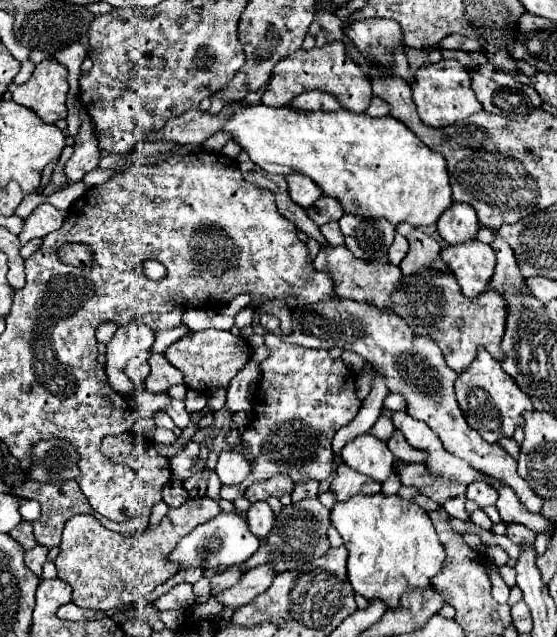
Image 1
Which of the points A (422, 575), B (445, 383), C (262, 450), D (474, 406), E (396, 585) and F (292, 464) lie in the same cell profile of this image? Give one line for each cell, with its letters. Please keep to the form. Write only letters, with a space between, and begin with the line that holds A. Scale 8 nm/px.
A E
B
C F
D

